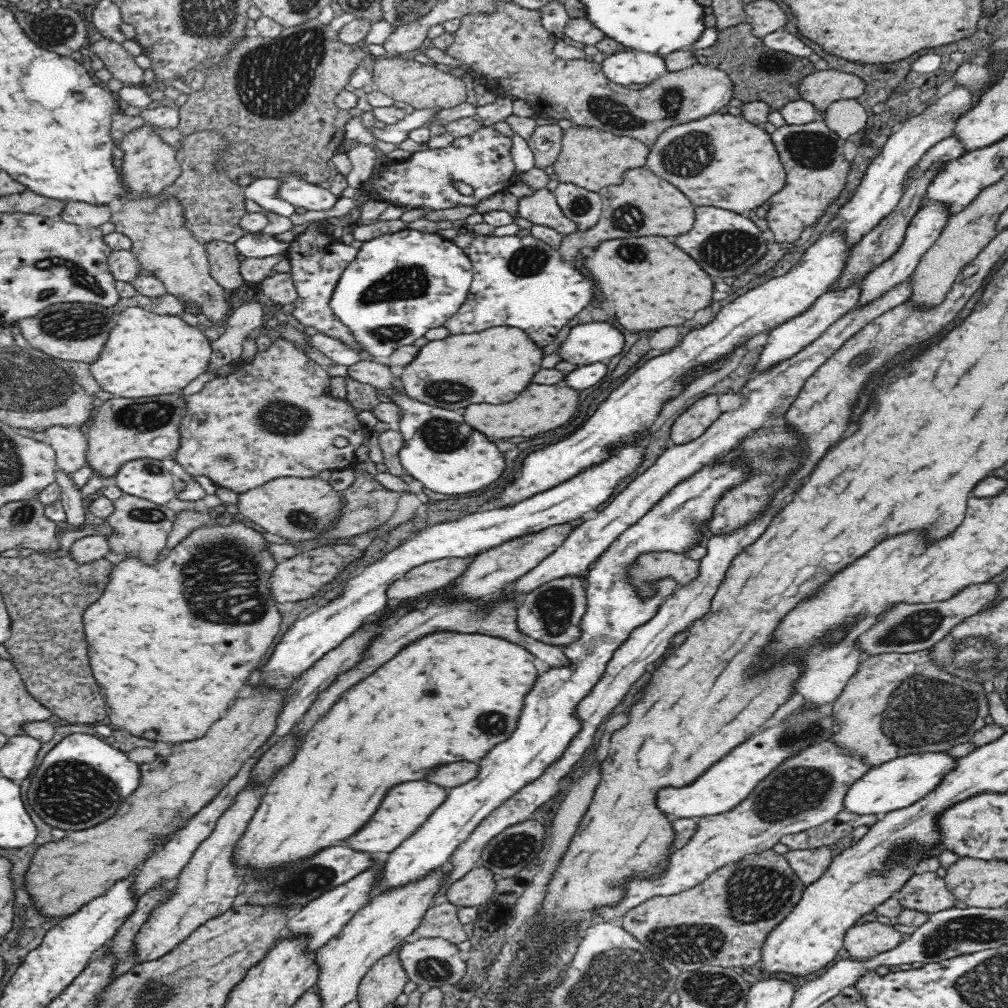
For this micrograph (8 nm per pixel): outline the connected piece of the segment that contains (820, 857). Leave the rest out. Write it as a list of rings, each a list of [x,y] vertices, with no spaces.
[[[818,846],[808,850],[789,849],[784,855],[806,887],[824,874],[834,858],[832,849],[828,846]]]

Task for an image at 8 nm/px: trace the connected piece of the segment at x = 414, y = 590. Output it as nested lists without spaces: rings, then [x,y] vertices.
[[[474,558],[440,559],[416,566],[388,584],[386,598],[404,601],[447,586],[467,570]]]

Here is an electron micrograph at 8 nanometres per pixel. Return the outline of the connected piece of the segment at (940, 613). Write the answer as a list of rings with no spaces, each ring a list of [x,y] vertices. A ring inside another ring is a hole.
[[[988,581],[973,584],[961,590],[956,596],[945,601],[928,604],[898,604],[886,612],[870,630],[866,630],[858,644],[862,646],[864,654],[874,656],[882,653],[911,653],[926,651],[932,644],[944,639],[965,618],[978,614],[989,602],[999,597],[1000,584]]]

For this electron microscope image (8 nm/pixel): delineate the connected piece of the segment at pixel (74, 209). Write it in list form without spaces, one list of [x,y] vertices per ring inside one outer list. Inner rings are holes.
[[[76,201],[67,202],[59,215],[62,222],[90,228],[96,228],[108,222],[110,217],[108,205],[92,205]]]

